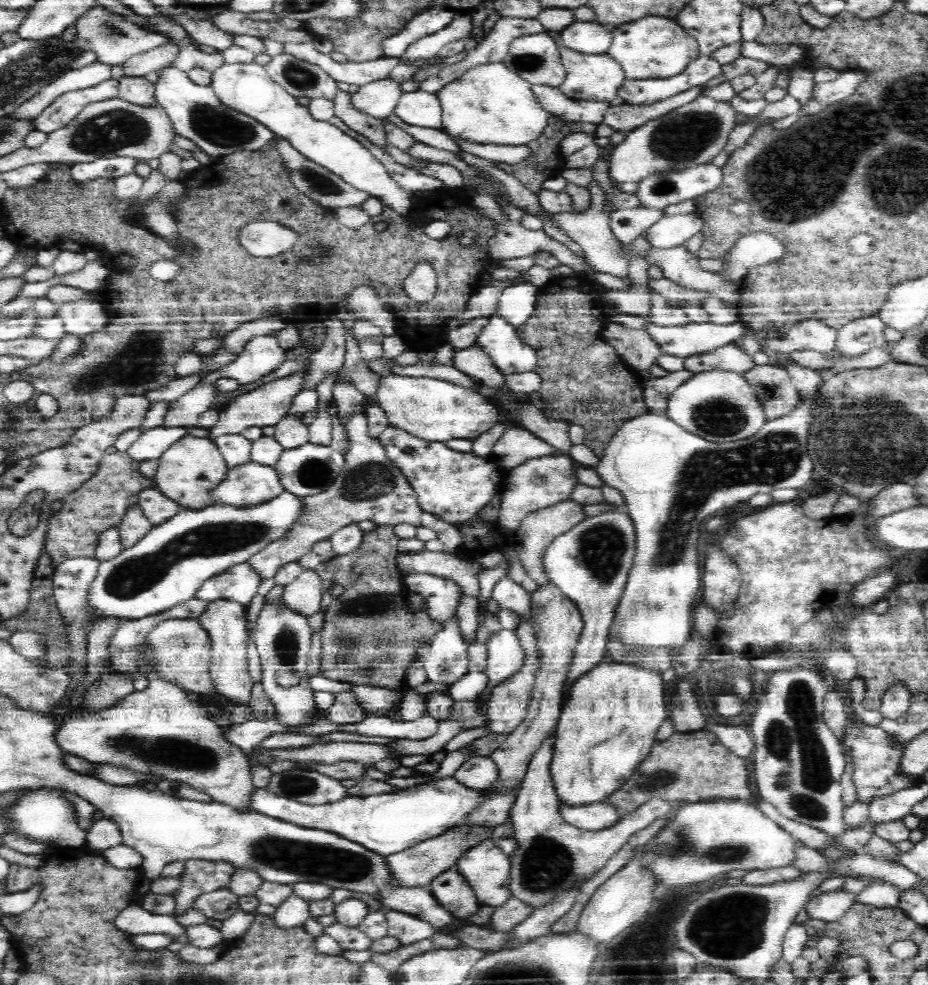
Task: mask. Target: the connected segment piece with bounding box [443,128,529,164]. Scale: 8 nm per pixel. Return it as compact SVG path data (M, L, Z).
M443 128L443 130L444 130L444 132L448 133L448 135L450 135L450 137L452 137L452 141L454 141L454 143L456 143L456 145L458 145L460 149L465 150L466 152L471 152L472 154L475 154L476 156L479 156L482 158L487 158L487 160L499 160L500 162L507 162L508 164L514 164L514 162L520 162L520 160L524 160L524 158L526 158L526 156L528 156L528 154L529 154L529 148L526 147L525 144L488 144L487 142L486 142L486 144L484 144L483 142L478 142L477 140L470 140L469 138L462 138L461 136L455 136L455 134L449 134L449 132L447 132L447 128Z

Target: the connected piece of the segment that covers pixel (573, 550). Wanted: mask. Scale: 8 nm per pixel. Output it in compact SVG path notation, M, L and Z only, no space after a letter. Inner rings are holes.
M623 507L612 508L604 513L585 516L568 532L557 536L544 555L544 567L549 583L557 584L562 592L571 596L578 604L583 616L583 626L572 650L572 660L560 688L561 712L565 700L575 682L587 672L602 663L608 644L608 628L612 622L612 612L620 600L620 594L627 582L628 572L634 563L637 551L635 524Z

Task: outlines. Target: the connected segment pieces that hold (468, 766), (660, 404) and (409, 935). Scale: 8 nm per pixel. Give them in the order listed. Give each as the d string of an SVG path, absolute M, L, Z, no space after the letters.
M473 756L454 772L455 777L472 788L488 788L500 778L500 769L488 756Z
M683 369L668 372L662 378L648 378L643 392L645 403L652 411L664 414L669 396L693 376L694 372Z
M389 909L386 911L386 919L388 935L396 937L401 945L429 938L436 932L436 928L432 927L430 923L398 910Z

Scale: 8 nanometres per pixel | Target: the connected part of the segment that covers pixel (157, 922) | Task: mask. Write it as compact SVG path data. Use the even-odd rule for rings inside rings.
M139 902L124 908L116 918L116 925L118 925L118 929L134 935L146 932L182 935L180 942L188 944L184 927L176 921L174 914L150 912L150 910L142 907Z

